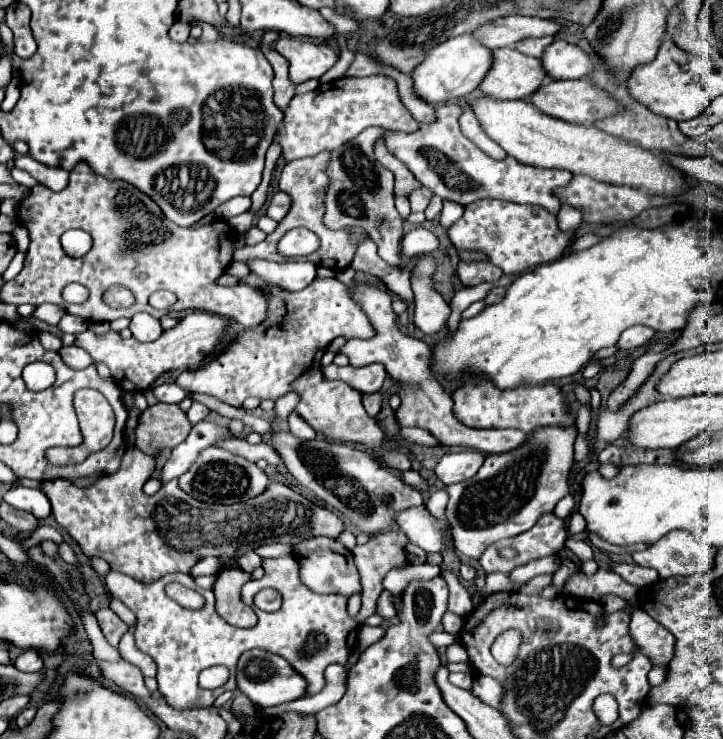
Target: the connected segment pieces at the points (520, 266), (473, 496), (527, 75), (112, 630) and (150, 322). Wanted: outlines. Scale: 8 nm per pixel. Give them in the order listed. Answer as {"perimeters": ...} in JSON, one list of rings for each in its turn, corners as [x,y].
{"perimeters":[[[[479,200],[469,204],[465,214],[449,228],[449,238],[457,250],[481,250],[505,274],[525,272],[531,266],[561,258],[571,236],[571,232],[559,230],[557,218],[547,210],[503,200]]],[[[549,426],[535,430],[527,446],[521,446],[511,454],[489,454],[471,480],[445,486],[449,494],[447,522],[455,548],[469,558],[479,558],[487,546],[527,532],[545,510],[553,510],[569,492],[569,452],[573,452],[575,436],[575,428]]],[[[499,48],[495,50],[495,66],[479,88],[493,98],[531,98],[545,78],[547,72],[539,58],[525,56],[515,48]]],[[[101,608],[95,612],[97,620],[99,620],[99,626],[103,630],[103,636],[107,638],[107,642],[111,646],[117,646],[121,636],[129,630],[129,626],[111,610],[111,608]]],[[[141,312],[141,314],[135,314],[131,318],[131,332],[133,332],[133,338],[137,338],[139,342],[153,342],[161,336],[161,324],[157,318]]]]}

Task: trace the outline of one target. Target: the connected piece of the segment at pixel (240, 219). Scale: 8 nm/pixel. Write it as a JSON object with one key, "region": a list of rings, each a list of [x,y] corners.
{"region":[[[248,210],[241,215],[230,218],[227,220],[227,223],[231,226],[231,230],[238,234],[243,234],[252,227],[254,218],[254,213],[251,210]]]}

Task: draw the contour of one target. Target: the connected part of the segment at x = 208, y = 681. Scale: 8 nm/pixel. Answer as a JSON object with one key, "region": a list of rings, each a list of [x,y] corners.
{"region":[[[225,666],[207,668],[199,675],[199,685],[205,689],[215,689],[224,685],[229,675],[229,670]]]}

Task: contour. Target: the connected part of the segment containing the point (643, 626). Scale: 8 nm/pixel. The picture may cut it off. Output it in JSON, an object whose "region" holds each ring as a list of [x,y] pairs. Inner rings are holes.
{"region":[[[639,606],[631,612],[631,636],[653,664],[667,664],[673,658],[675,638]]]}

